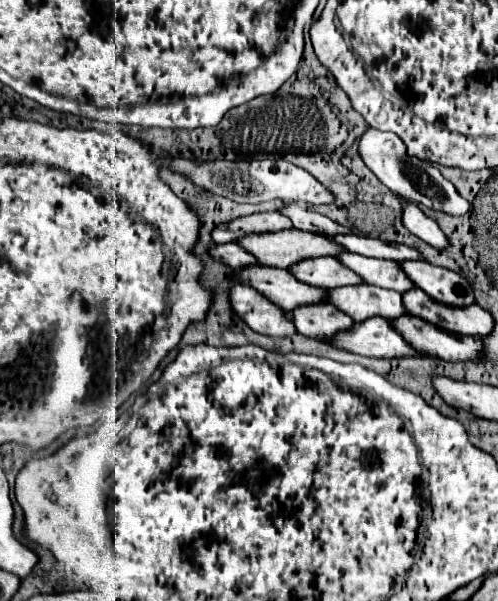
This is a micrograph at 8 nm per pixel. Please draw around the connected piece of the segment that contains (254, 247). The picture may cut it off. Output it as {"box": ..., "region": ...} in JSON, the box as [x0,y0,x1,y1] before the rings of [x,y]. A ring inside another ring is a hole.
{"box":[237,228,343,268],"region":[[[287,228],[287,230],[279,230],[279,232],[269,232],[269,234],[243,234],[243,238],[237,240],[237,244],[247,250],[249,254],[255,254],[257,262],[263,266],[273,266],[273,268],[287,268],[303,258],[315,258],[315,256],[335,256],[341,254],[343,248],[337,246],[335,242],[327,240],[321,234],[311,234],[311,232],[303,232],[299,228]]]}

